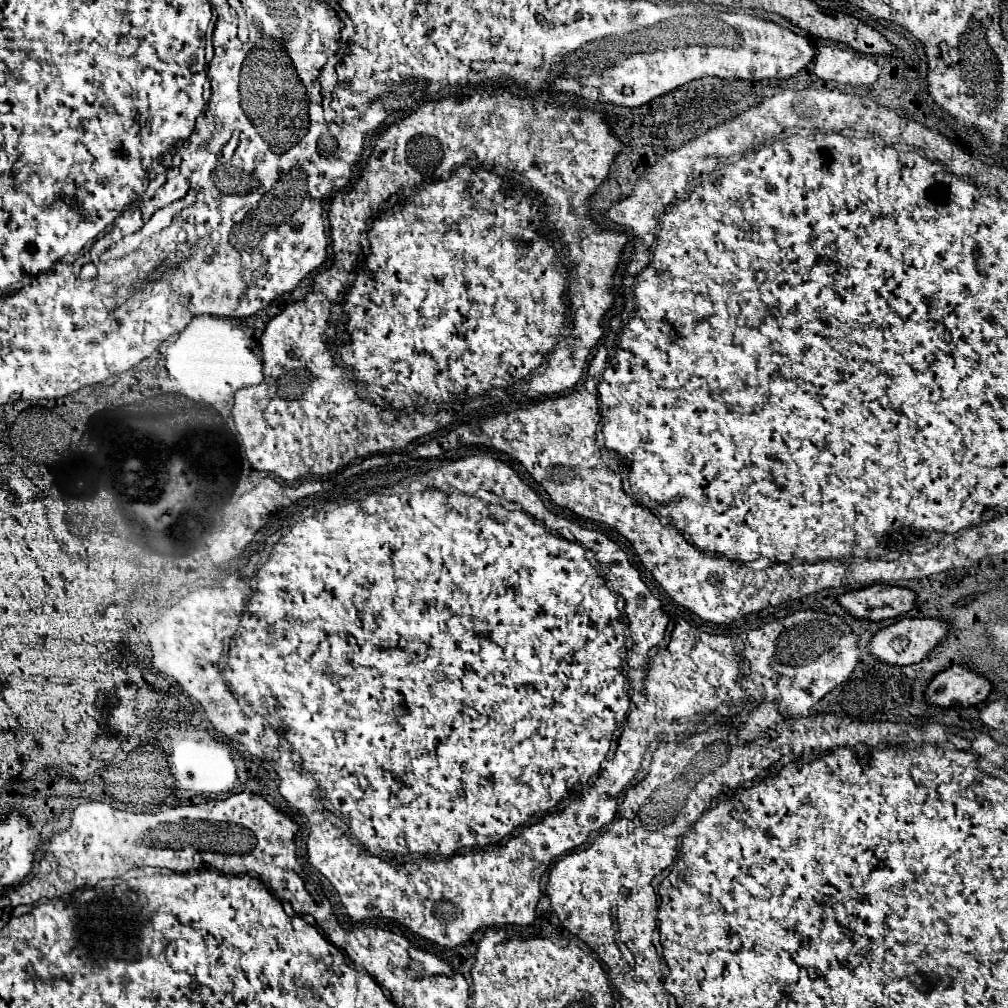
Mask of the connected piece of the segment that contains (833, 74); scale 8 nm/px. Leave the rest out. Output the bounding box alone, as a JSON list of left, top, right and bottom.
[814,46,881,86]

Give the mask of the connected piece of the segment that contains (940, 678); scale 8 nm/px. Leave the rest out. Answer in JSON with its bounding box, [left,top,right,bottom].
[924,666,990,708]

